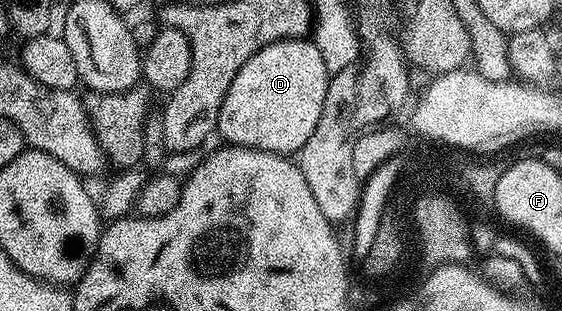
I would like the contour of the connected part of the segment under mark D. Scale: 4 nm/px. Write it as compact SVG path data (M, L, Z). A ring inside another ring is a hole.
M314 40L278 41L257 51L229 83L225 103L221 103L218 136L223 136L226 144L244 145L246 149L298 154L321 119L328 80L325 59L321 59Z

